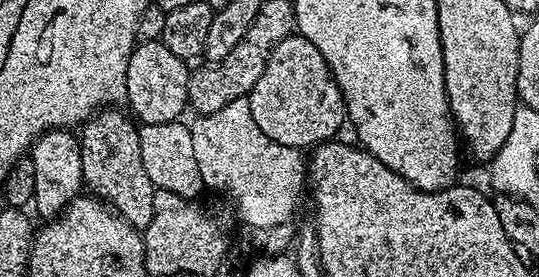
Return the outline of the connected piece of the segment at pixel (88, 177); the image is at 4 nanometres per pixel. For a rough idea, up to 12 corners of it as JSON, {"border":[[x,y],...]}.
{"border":[[110,106],[80,125],[84,187],[132,228],[155,183],[138,125]]}

